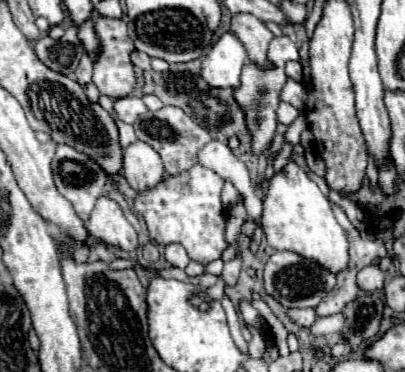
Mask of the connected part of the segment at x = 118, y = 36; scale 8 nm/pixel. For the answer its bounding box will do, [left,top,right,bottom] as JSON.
[93,17,137,99]

